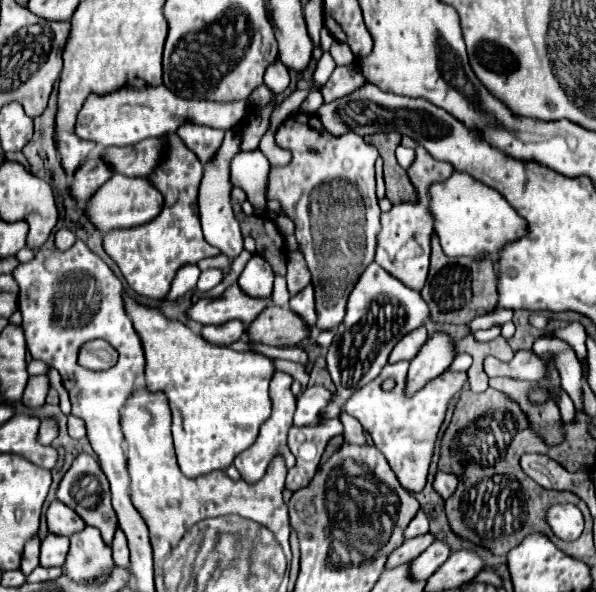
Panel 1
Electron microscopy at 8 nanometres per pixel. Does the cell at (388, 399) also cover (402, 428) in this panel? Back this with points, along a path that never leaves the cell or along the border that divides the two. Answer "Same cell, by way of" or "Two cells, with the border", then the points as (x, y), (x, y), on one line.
Same cell, by way of (398, 414)

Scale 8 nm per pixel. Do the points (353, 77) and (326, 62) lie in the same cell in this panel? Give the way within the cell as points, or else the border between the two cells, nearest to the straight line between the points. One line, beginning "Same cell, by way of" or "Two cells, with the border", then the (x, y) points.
Two cells, with the border (319, 90), (330, 79), (337, 65)

